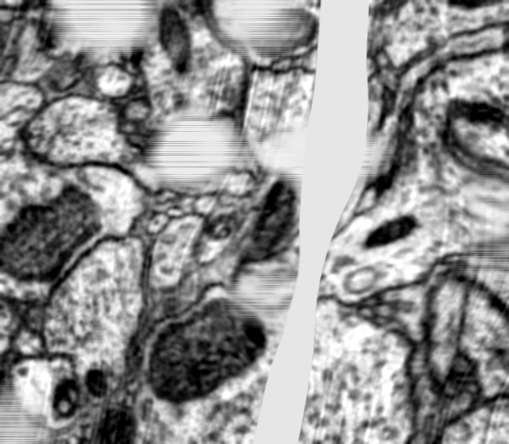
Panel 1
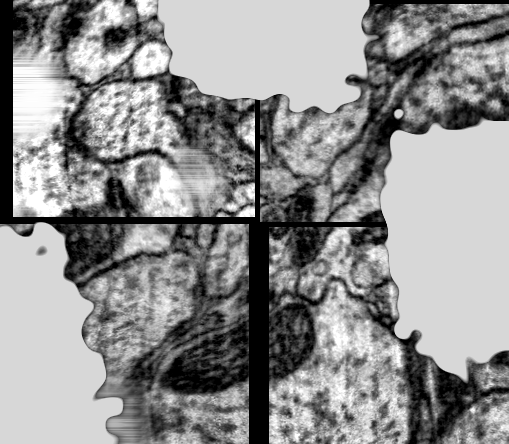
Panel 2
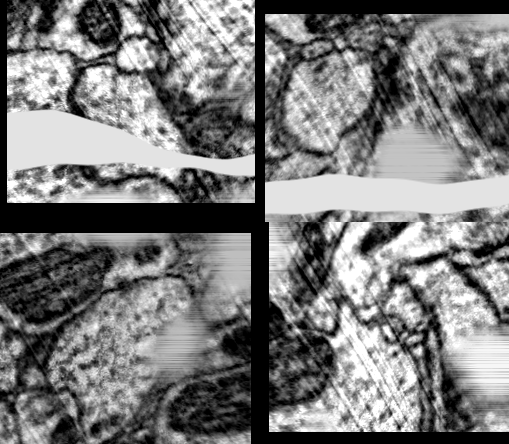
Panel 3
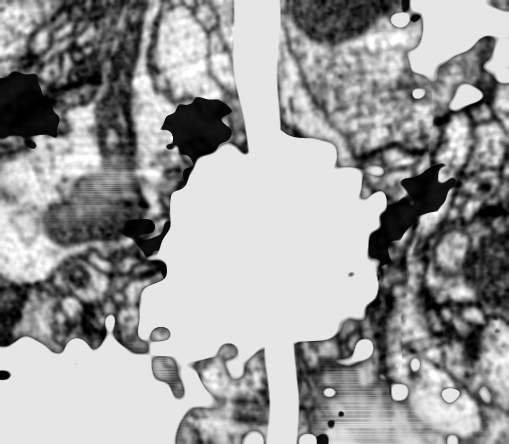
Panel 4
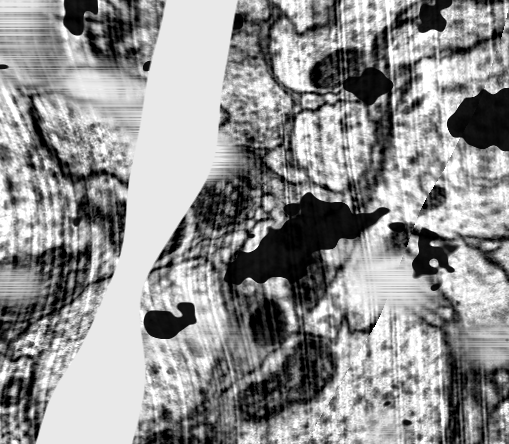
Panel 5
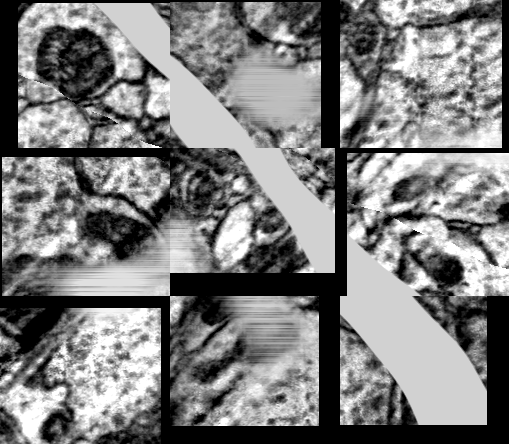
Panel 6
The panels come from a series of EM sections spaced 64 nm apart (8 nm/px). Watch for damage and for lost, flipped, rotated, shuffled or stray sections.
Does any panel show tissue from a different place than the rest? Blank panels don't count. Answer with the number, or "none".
4

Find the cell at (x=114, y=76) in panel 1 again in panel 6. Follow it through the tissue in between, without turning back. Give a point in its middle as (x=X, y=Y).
(x=127, y=99)

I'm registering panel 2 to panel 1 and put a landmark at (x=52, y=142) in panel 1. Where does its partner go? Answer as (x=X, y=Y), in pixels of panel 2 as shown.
(x=96, y=140)

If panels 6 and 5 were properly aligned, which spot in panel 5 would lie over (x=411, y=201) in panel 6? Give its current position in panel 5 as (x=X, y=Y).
(x=434, y=209)

